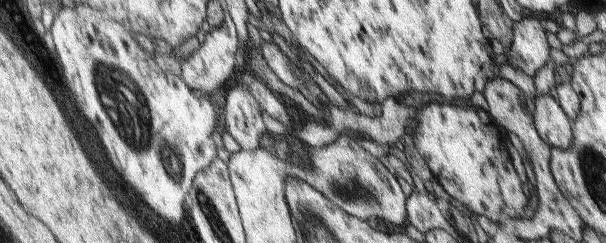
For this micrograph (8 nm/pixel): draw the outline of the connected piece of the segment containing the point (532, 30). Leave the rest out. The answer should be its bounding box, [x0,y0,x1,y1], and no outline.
[508,18,551,77]

